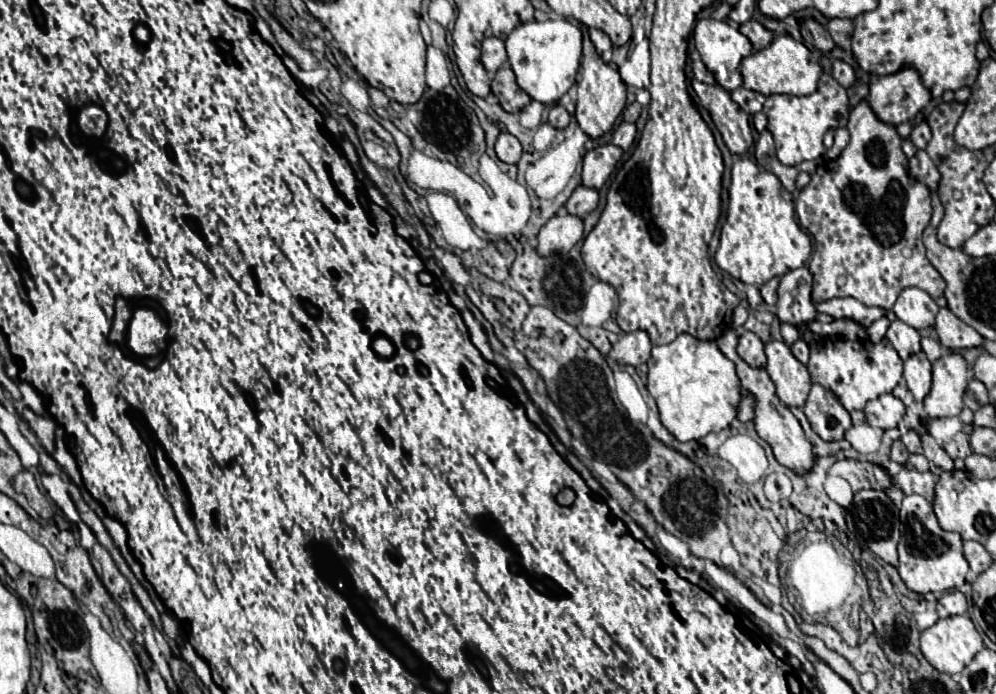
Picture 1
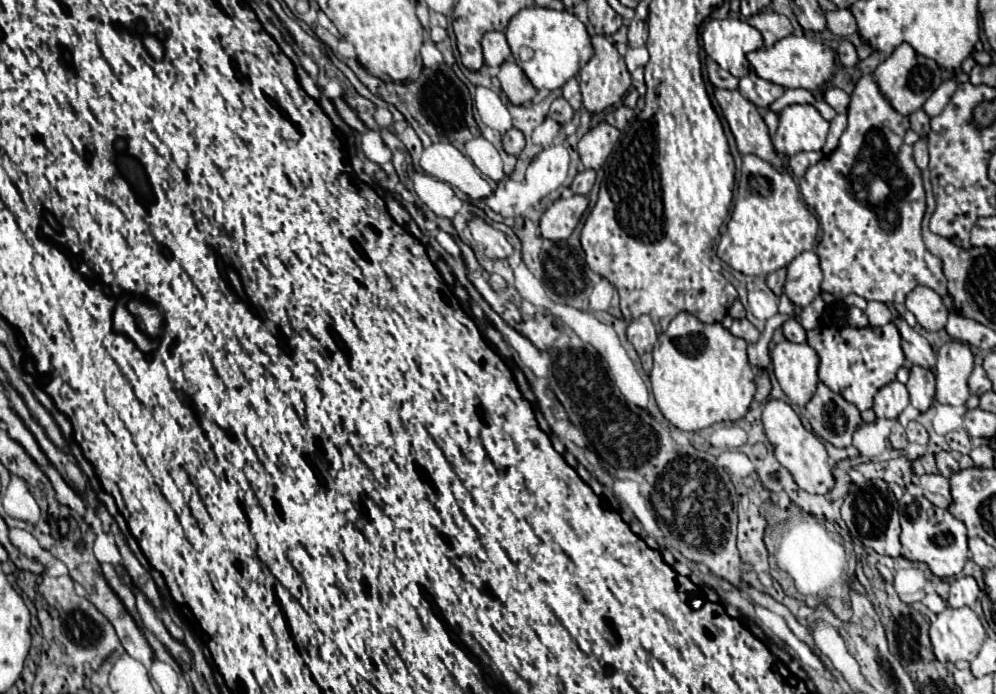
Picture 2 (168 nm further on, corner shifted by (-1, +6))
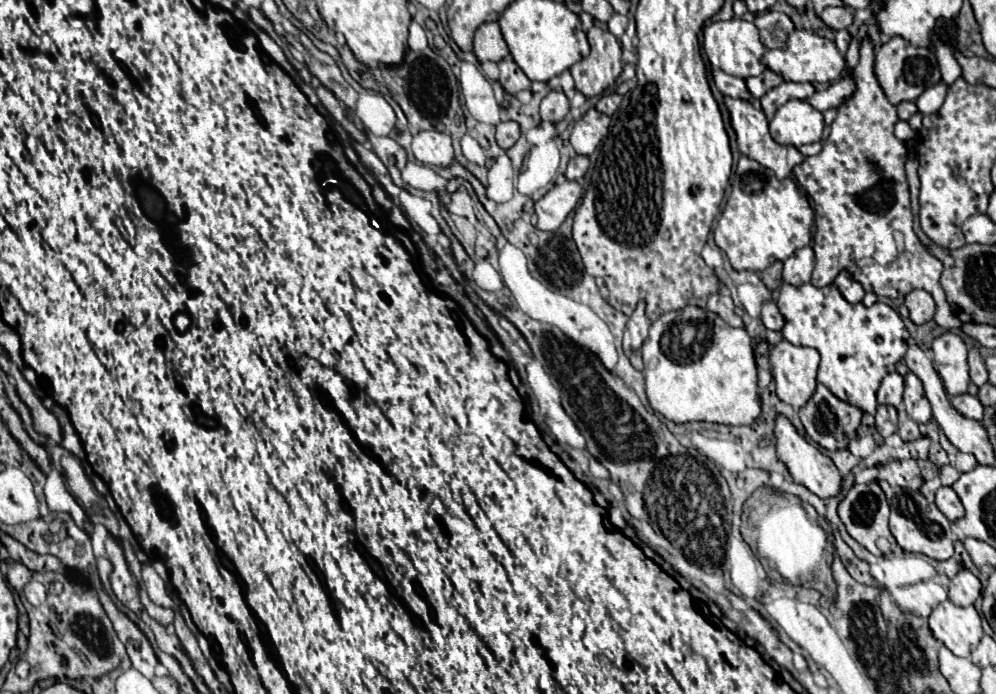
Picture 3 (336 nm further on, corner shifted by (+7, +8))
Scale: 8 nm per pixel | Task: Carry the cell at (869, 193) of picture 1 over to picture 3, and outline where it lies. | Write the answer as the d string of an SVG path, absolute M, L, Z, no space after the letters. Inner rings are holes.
M868 38L860 44L860 62L852 70L856 90L854 94L838 106L838 116L832 122L832 132L818 156L806 158L794 168L794 178L806 196L814 204L814 222L816 234L812 240L812 250L816 254L816 266L812 272L812 284L824 288L834 284L840 272L850 272L850 276L862 284L866 292L886 298L904 298L908 292L920 288L934 296L938 326L946 330L960 328L960 320L948 308L944 290L940 286L942 262L934 258L916 238L912 230L912 212L910 212L910 190L906 180L906 156L908 150L904 142L894 136L894 124L898 122L896 106L888 104L876 76L874 76L874 46Z

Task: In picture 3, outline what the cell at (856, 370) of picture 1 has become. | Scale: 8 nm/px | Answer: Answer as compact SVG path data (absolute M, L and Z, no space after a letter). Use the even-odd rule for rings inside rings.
M844 272L836 278L836 286L830 284L828 288L816 288L812 284L802 284L800 288L792 288L784 284L778 298L778 308L786 320L782 336L798 346L816 348L822 356L817 382L824 384L840 400L874 414L878 408L876 390L882 378L902 360L908 332L898 312L890 306L876 302L872 308L864 308L858 304L864 298L864 290L850 276L844 276Z

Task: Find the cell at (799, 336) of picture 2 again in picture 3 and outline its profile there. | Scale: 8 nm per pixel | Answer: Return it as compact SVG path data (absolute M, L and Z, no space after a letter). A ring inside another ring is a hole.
M764 302L764 308L762 308L762 322L768 330L774 330L774 332L780 332L784 328L784 316L780 314L778 306L774 302Z

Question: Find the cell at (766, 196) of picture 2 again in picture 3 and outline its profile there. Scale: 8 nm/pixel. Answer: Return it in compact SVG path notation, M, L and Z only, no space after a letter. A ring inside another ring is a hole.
M742 156L736 166L726 208L716 224L714 240L716 246L726 252L734 270L762 272L776 260L784 262L798 248L810 246L812 220L814 212L792 178L780 182L772 170Z

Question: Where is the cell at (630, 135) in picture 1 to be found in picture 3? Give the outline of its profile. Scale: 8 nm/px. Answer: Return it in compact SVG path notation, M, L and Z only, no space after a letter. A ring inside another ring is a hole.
M618 94L602 96L602 98L598 100L598 104L596 104L596 110L598 110L598 112L602 112L602 114L606 114L606 116L612 116L612 114L618 110L620 100L622 100L622 98L620 98Z

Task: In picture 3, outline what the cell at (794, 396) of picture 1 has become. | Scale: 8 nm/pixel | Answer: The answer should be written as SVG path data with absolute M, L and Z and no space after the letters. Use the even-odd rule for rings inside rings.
M788 340L778 342L770 352L776 394L794 410L804 406L816 388L816 370L820 354L814 348L794 346Z

